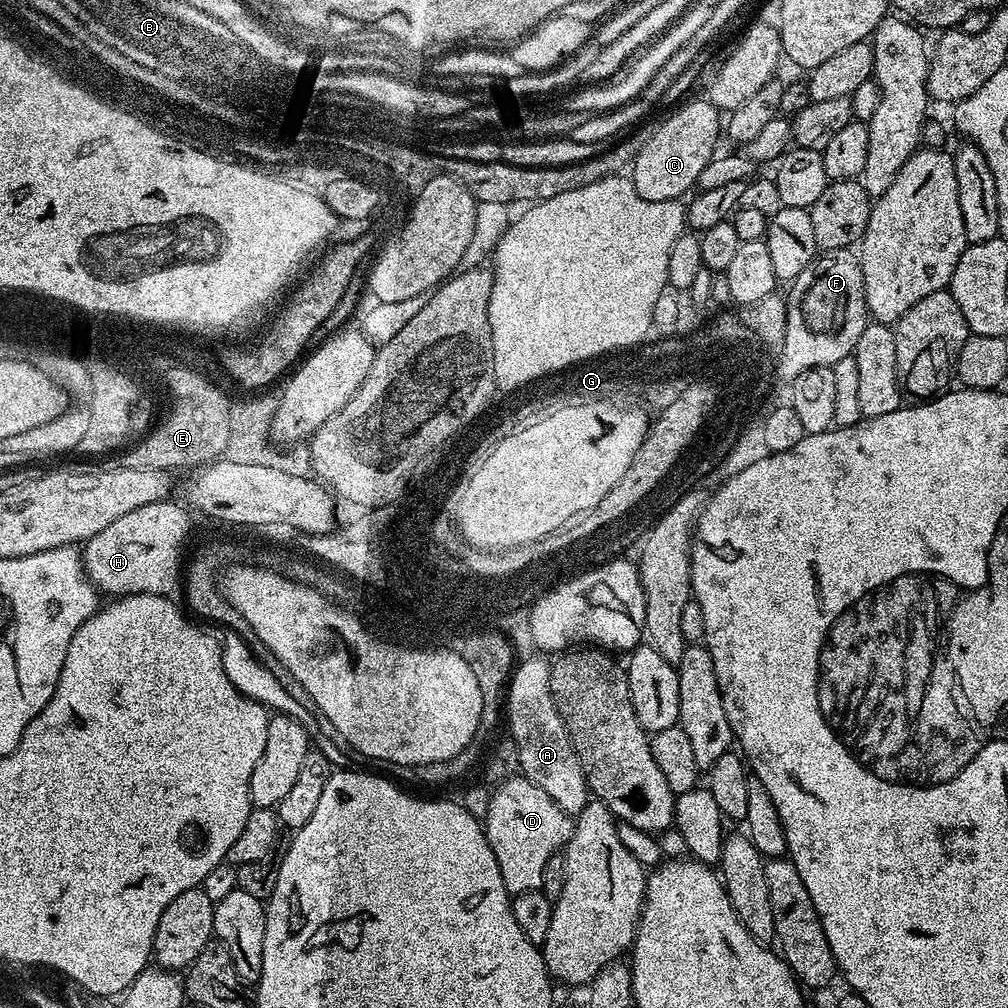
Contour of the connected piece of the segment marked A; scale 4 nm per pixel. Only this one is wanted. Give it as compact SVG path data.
M524 660L515 665L506 689L506 724L508 720L510 738L518 748L519 771L574 818L590 799L588 779L556 709L556 698L550 694L550 664L544 660Z

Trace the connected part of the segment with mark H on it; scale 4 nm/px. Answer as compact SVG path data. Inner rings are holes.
M167 498L138 506L130 510L130 514L114 518L106 530L83 541L82 567L97 593L109 592L109 597L119 598L134 594L168 596L175 588L177 591L182 580L184 543L188 540L192 520L188 517L189 509L173 500Z

